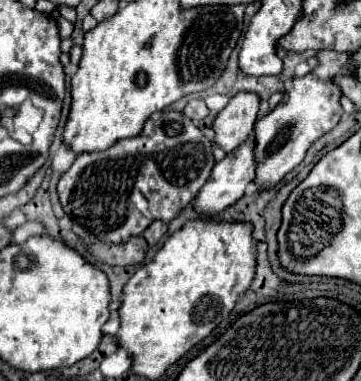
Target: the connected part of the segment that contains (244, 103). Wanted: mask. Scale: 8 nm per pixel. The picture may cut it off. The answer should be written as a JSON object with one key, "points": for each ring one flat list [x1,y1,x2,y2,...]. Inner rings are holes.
{"points":[[237,92,213,122,215,142,225,152,233,152,245,142,255,126,261,98,255,92]]}

